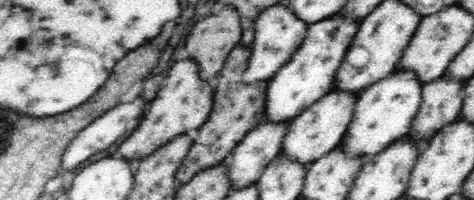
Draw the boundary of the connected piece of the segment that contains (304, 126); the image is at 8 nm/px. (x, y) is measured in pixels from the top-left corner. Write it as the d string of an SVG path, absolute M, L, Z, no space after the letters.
M332 90L316 103L308 106L298 117L290 121L290 128L284 135L281 152L292 161L310 166L316 160L330 154L341 145L346 130L354 118L359 92Z

